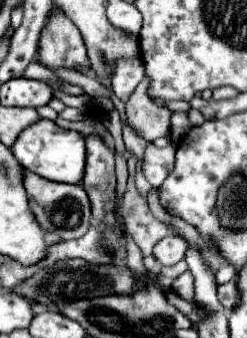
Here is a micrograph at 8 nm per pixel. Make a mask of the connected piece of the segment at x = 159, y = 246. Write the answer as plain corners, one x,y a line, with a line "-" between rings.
169,234
169,236
165,236
161,242
155,244
153,256
155,256
155,260
157,260
159,264
163,264
163,266
173,266
173,264
177,264
179,260
183,260
185,248
187,248
185,244
187,244
187,242
185,242
183,238
175,238
173,234

